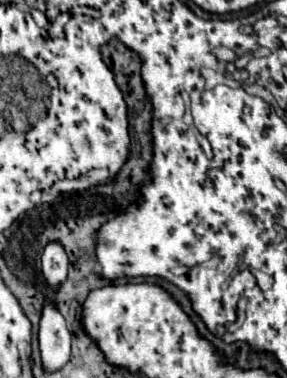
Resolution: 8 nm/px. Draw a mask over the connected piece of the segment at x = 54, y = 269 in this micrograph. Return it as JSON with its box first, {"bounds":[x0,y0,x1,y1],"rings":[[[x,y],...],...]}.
{"bounds":[42,243,69,293],"rings":[[[60,243],[46,245],[42,253],[42,275],[44,275],[46,287],[50,285],[52,293],[56,293],[60,285],[66,281],[69,264],[68,256]]]}

